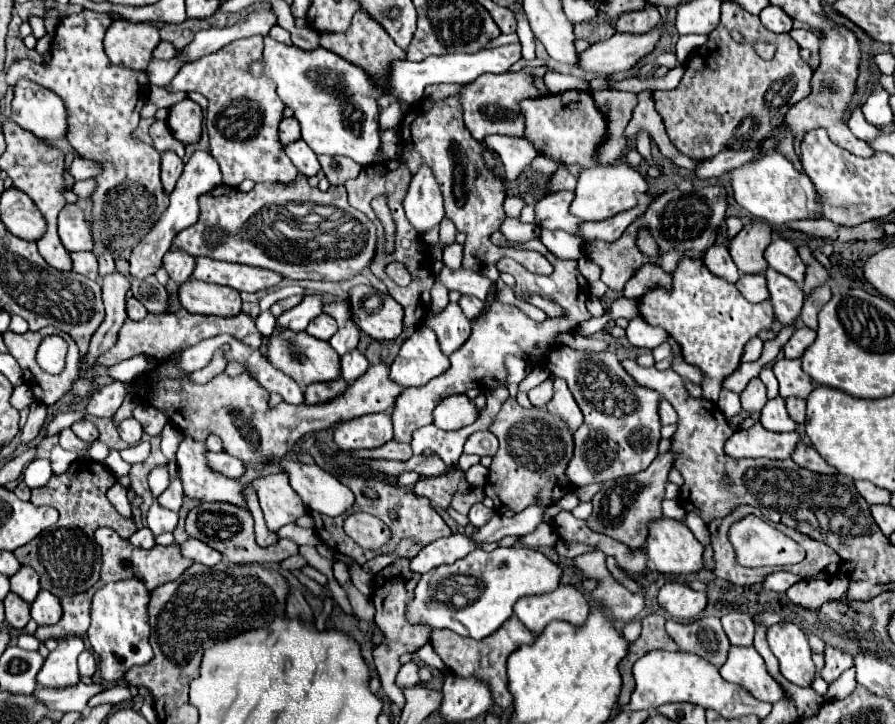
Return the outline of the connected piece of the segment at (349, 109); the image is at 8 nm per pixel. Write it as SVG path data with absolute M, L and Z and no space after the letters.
M266 37L266 47L264 47L264 59L258 63L252 63L252 73L254 75L266 75L278 85L278 95L280 99L294 109L294 117L302 125L302 139L310 145L310 149L316 155L344 155L360 163L362 167L370 165L374 161L374 155L378 153L380 139L378 139L378 105L376 99L384 95L380 89L374 87L372 79L360 69L354 67L352 63L346 63L338 55L334 55L328 49L314 49L314 51L302 51L294 45L284 45L278 43L270 37Z

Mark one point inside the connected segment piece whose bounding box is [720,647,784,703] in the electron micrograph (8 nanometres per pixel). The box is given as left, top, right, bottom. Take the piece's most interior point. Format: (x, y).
(744, 667)

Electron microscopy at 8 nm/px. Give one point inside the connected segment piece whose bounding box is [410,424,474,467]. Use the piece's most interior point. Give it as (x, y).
(447, 445)

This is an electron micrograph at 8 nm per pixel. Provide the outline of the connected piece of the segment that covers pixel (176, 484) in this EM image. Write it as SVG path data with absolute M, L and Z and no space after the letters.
M172 461L170 463L170 487L158 497L158 503L164 505L166 509L172 509L172 511L178 511L182 507L182 499L184 499L184 493L182 493L182 485L180 485L180 479L178 479L178 471L176 471L176 463Z

